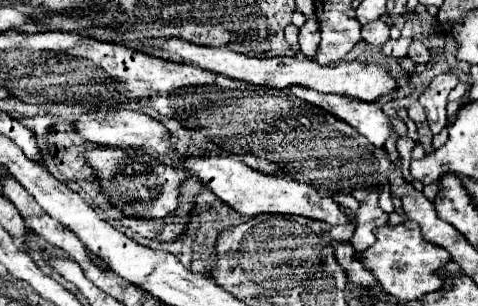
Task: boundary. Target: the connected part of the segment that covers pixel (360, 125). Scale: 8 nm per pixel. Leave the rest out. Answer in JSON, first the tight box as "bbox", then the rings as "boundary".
{"bbox":[284,85,392,147],"boundary":[[[294,85],[292,89],[284,89],[284,91],[296,95],[298,99],[310,105],[322,107],[324,111],[332,113],[338,119],[344,119],[376,147],[384,147],[384,141],[392,135],[392,125],[382,113],[382,103],[356,101],[344,95],[324,95],[324,93],[316,93],[314,89],[300,89],[300,85]]]}

